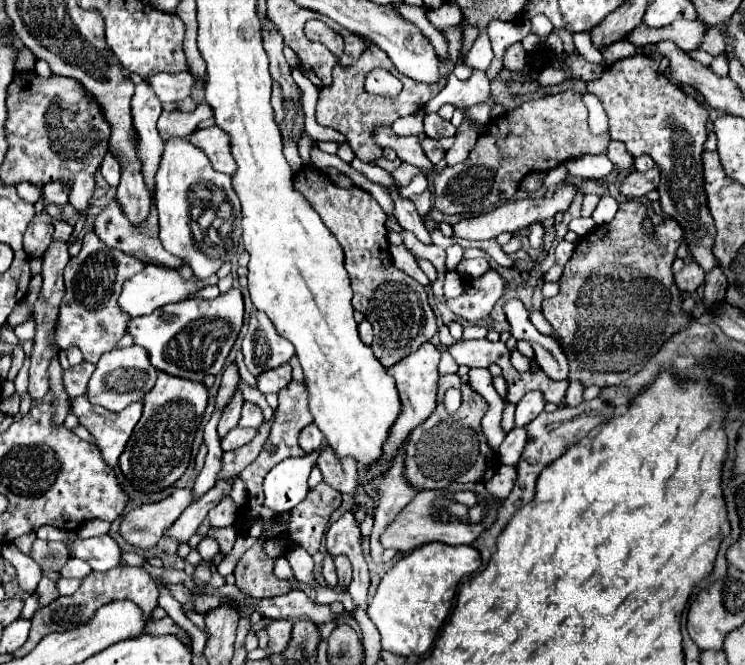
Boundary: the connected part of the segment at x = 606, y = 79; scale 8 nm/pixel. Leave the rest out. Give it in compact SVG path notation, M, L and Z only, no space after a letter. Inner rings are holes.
M642 53L620 59L608 65L602 77L586 83L588 93L594 93L610 119L610 137L622 141L632 155L648 153L662 171L658 185L660 205L666 215L680 221L684 241L692 259L710 271L716 265L712 245L716 237L714 219L706 205L704 177L702 177L702 151L708 137L708 109L696 99L688 97L678 85L656 73L658 61Z

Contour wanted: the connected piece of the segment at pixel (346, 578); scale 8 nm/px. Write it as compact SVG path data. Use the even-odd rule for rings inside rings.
M340 555L340 557L334 557L334 563L336 563L336 571L338 571L338 583L340 583L340 589L348 589L350 581L352 581L352 567L350 567L350 561L348 557Z

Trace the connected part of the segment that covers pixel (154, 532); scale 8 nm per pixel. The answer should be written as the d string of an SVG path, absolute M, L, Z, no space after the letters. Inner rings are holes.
M186 487L186 489L176 489L172 495L168 495L158 503L132 509L120 525L120 535L130 545L142 551L150 551L162 539L164 531L170 529L170 525L182 515L182 511L192 501L194 501L194 491Z

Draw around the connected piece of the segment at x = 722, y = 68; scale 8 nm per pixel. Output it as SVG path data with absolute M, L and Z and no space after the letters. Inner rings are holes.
M724 55L714 57L714 59L712 59L712 63L710 63L710 69L712 69L712 71L718 75L718 77L728 75L728 59L726 59Z

